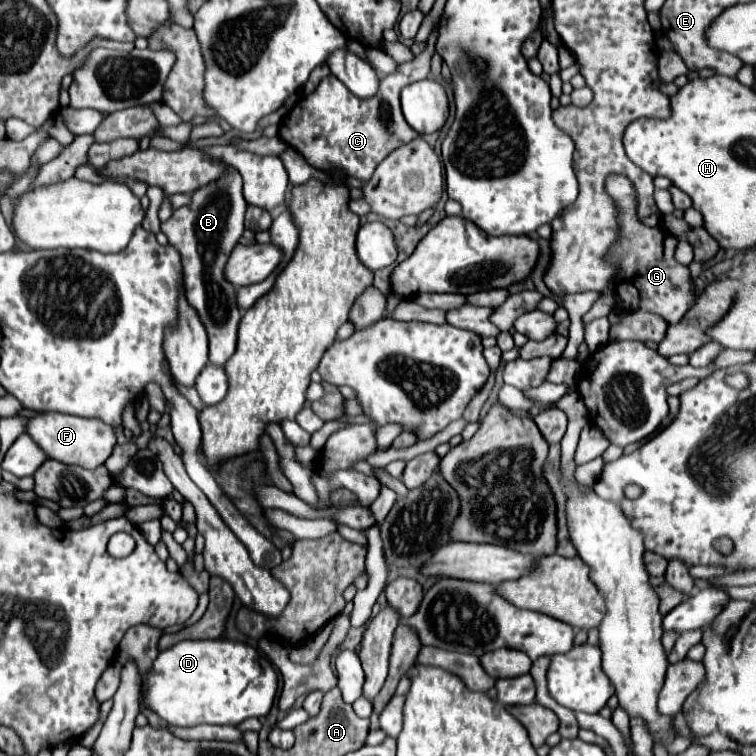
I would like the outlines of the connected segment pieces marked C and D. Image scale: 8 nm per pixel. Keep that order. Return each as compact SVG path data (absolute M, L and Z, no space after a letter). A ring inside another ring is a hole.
M428 46L422 54L418 54L412 62L404 62L404 64L398 64L396 70L388 76L384 76L380 80L380 86L378 86L378 92L372 96L372 98L358 98L354 96L336 76L326 76L318 88L306 96L292 112L290 112L282 118L280 122L280 130L278 130L278 136L288 144L292 146L294 150L298 150L298 154L302 154L306 158L308 164L312 164L314 168L318 170L324 170L324 172L342 172L346 178L356 178L360 182L368 182L368 178L372 176L372 172L376 170L376 166L394 150L398 150L400 146L416 140L420 134L416 130L412 130L402 114L402 108L400 108L400 90L412 82L418 82L418 80L424 80L428 78L430 74L430 58L434 54L434 46Z
M182 640L162 650L142 678L142 704L170 726L230 724L266 716L272 708L278 676L268 658L236 640Z

